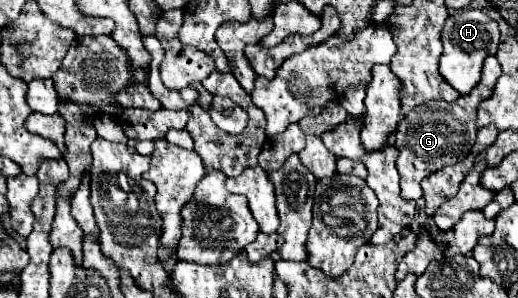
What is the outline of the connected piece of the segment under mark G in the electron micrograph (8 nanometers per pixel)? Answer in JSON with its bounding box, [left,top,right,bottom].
[396,56,500,200]

